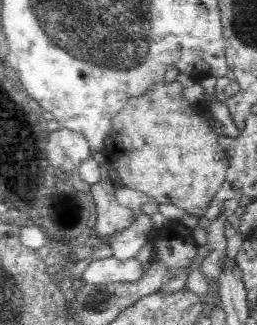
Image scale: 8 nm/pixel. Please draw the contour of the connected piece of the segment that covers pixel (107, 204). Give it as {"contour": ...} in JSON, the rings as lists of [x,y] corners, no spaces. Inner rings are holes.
{"contour":[[[105,177],[100,179],[90,187],[97,214],[91,233],[95,237],[114,236],[126,230],[134,222],[136,215],[131,209],[115,201],[116,188],[113,181],[111,183]]]}

